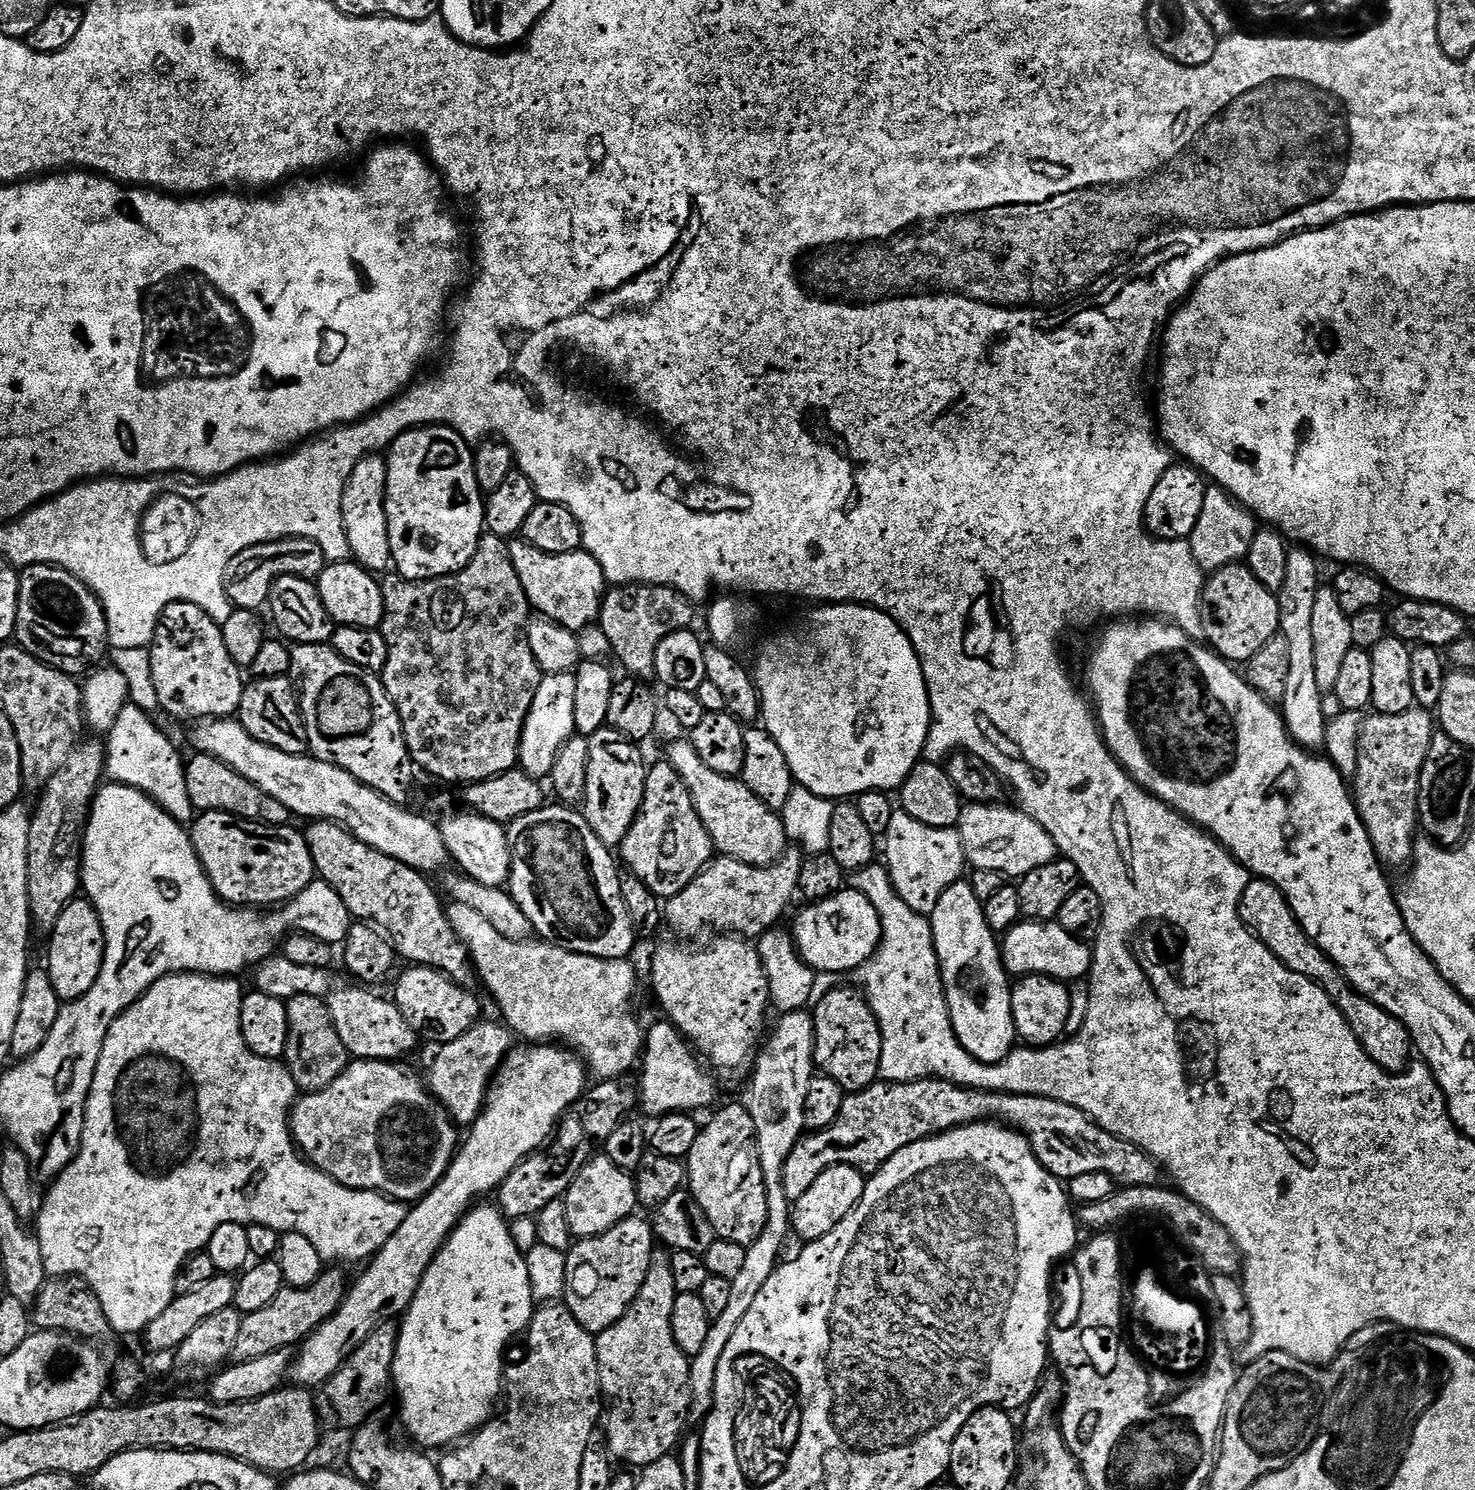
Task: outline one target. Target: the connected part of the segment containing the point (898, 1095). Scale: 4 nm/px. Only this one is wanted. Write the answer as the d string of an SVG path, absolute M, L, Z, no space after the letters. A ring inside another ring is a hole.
M937 1079L911 1080L905 1084L877 1082L862 1092L845 1095L844 1104L840 1108L836 1121L820 1132L805 1135L794 1146L790 1158L786 1158L786 1166L782 1174L786 1198L790 1202L802 1198L802 1194L806 1194L810 1186L814 1186L814 1178L818 1178L818 1174L822 1174L835 1164L850 1166L862 1173L871 1174L877 1172L894 1154L898 1154L898 1150L914 1142L938 1136L942 1132L949 1132L951 1128L961 1128L967 1124L981 1122L999 1122L1019 1132L1028 1140L1028 1145L1032 1147L1032 1152L1041 1166L1060 1182L1078 1178L1078 1174L1098 1174L1099 1172L1109 1176L1116 1185L1126 1188L1156 1186L1162 1180L1160 1165L1141 1148L1135 1148L1130 1142L1120 1140L1114 1134L1102 1130L1085 1112L1066 1102L1041 1096L1013 1096L1011 1092L974 1092L970 1088L959 1088L956 1084L948 1084L944 1080Z

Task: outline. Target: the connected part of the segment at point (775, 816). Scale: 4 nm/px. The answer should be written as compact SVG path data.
M691 739L674 741L666 752L666 759L674 770L678 770L682 782L686 782L698 810L698 818L702 818L702 826L706 826L712 847L720 856L729 856L732 860L746 862L755 868L769 868L789 851L790 841L781 813L766 806L766 802L755 796L743 780L714 774L714 770L710 770L710 766L698 758Z

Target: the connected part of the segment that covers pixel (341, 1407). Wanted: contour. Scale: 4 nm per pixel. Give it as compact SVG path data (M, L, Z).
M395 1323L378 1325L364 1342L356 1347L318 1392L318 1415L325 1429L348 1428L355 1430L369 1423L372 1416L384 1404L383 1392L392 1384L392 1363L396 1357L396 1338L398 1328Z

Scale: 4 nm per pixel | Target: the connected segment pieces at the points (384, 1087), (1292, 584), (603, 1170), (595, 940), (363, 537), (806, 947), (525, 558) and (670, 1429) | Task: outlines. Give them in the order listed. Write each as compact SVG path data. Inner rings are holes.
M353 1059L349 1063L348 1069L342 1074L338 1074L338 1078L334 1078L334 1082L330 1082L330 1086L326 1086L317 1092L309 1092L301 1095L296 1103L292 1106L290 1113L290 1127L292 1129L293 1141L302 1153L305 1160L309 1164L314 1165L320 1172L326 1173L331 1180L336 1180L340 1184L345 1184L347 1188L357 1188L360 1192L378 1192L382 1196L388 1196L392 1200L401 1202L415 1202L427 1196L430 1190L434 1190L434 1186L446 1174L446 1170L450 1165L458 1151L458 1136L456 1140L457 1125L451 1116L440 1104L440 1101L428 1091L425 1081L420 1080L412 1072L407 1072L401 1065L396 1062L386 1060L357 1060Z
M1303 546L1291 549L1286 558L1286 582L1282 582L1280 598L1280 631L1286 638L1286 655L1290 658L1290 670L1286 678L1286 690L1278 702L1284 718L1284 729L1295 744L1305 750L1320 750L1324 747L1324 735L1328 719L1322 714L1322 698L1318 680L1314 678L1314 636L1311 629L1311 614L1314 610L1316 592L1322 580L1316 573L1317 557Z
M596 1154L586 1162L586 1166L582 1166L578 1178L574 1178L562 1201L573 1237L587 1238L606 1234L606 1230L618 1226L618 1222L629 1219L635 1213L632 1211L637 1211L636 1182L633 1173L614 1166L608 1156Z
M572 806L555 807L539 808L507 825L508 845L512 851L512 869L508 875L507 887L514 902L526 914L526 918L532 923L533 933L541 941L603 960L631 957L632 947L638 943L638 937L622 898L622 872L621 869L616 869L617 861L613 853L600 841L598 834L590 830L583 811Z
M369 454L362 457L358 466L354 466L342 494L342 514L346 526L346 538L350 542L352 551L352 560L373 574L387 573L393 567L390 534L386 522L387 481L387 459L380 454Z
M848 886L844 891L825 900L809 903L796 916L796 925L790 928L796 941L796 951L816 972L850 974L860 968L876 953L880 945L882 926L880 915L866 898L866 894Z
M520 538L513 539L508 549L514 562L514 570L518 570L522 590L526 590L529 605L535 611L537 608L540 611L537 613L543 619L553 620L558 626L568 628L577 634L586 626L599 621L606 581L602 566L589 552L581 550L548 556L542 550L525 544Z
M653 1251L650 1270L646 1274L646 1282L642 1282L642 1290L638 1290L638 1298L634 1298L626 1314L622 1314L622 1318L614 1322L614 1326L596 1336L600 1390L607 1400L606 1423L602 1431L608 1446L608 1455L613 1461L620 1463L621 1460L624 1463L621 1465L631 1466L636 1470L643 1470L649 1464L658 1462L681 1443L680 1431L684 1424L689 1423L688 1411L692 1405L690 1357L678 1350L678 1342L674 1342L674 1330L670 1330L670 1314L674 1314L674 1302L678 1293L674 1286L674 1274L670 1274L668 1258L667 1251Z

